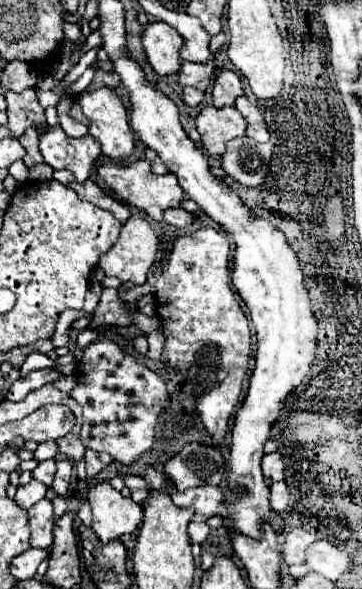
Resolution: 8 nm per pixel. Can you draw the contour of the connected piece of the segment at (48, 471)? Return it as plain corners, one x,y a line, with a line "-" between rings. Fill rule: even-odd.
53,459
41,461
41,463
35,467
35,471
33,471
33,479
45,483
47,487
51,487
53,475
55,475
55,461
53,461

